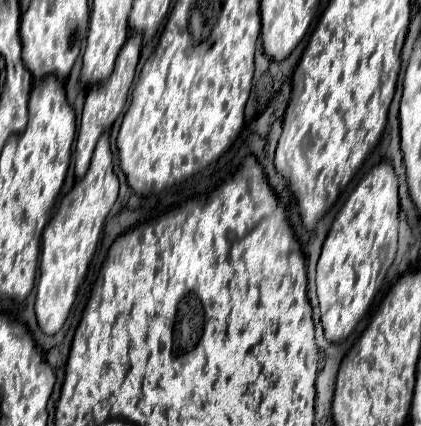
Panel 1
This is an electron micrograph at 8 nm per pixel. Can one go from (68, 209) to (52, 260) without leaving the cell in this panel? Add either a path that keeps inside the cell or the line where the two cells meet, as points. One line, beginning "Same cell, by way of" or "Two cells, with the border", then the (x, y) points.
Same cell, by way of (68, 227), (49, 255)

